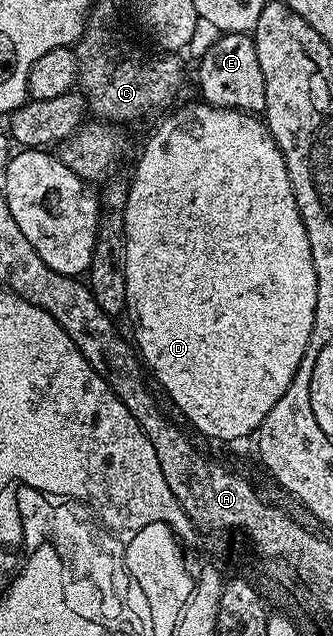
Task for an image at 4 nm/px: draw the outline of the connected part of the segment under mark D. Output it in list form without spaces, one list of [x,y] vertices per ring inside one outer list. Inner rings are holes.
[[[196,100],[190,106],[181,106],[157,126],[157,131],[145,142],[133,182],[128,183],[129,195],[125,209],[125,243],[127,244],[127,318],[133,321],[132,341],[148,373],[165,389],[165,394],[177,405],[177,410],[209,438],[233,442],[236,438],[252,435],[263,424],[267,412],[279,404],[283,392],[297,375],[311,332],[315,324],[317,303],[317,273],[311,260],[311,240],[297,207],[297,197],[291,188],[291,176],[285,167],[283,152],[271,136],[269,127],[258,115],[244,114]]]

